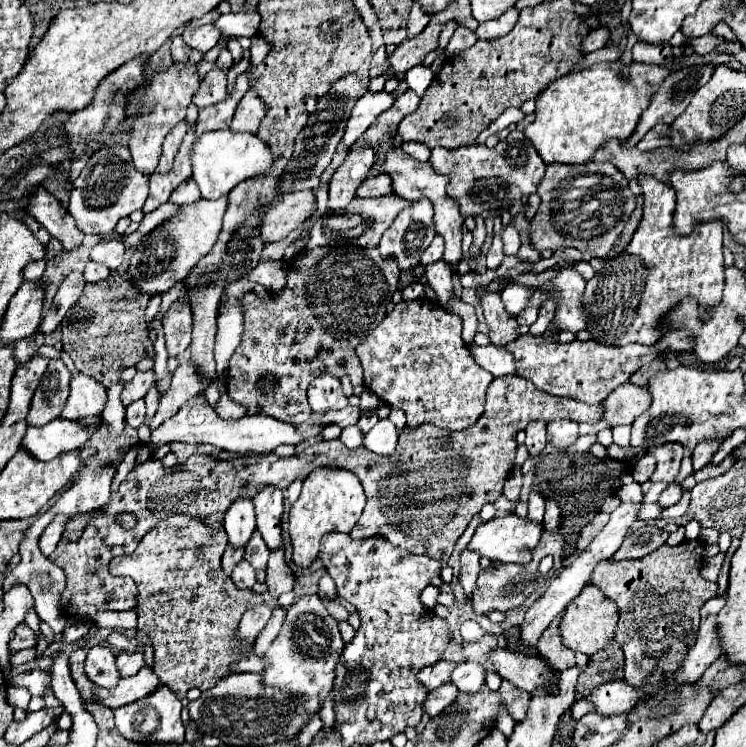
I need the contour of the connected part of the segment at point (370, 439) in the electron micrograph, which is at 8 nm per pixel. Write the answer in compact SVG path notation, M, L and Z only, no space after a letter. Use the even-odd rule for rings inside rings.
M386 418L380 420L364 438L364 446L376 454L392 454L396 448L398 430L396 426Z

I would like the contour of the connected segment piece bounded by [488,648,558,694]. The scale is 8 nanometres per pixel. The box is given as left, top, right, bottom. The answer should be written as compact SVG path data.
M502 648L492 650L488 654L488 662L502 678L514 682L520 690L526 690L530 694L536 690L536 686L544 686L550 692L552 680L558 678L558 674L546 668L546 664L540 658L516 654Z

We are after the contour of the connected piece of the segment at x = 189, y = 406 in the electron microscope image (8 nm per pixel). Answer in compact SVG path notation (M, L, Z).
M204 396L190 398L178 414L168 418L160 428L152 430L152 436L144 442L152 452L158 450L164 444L170 442L186 442L186 444L212 444L220 450L228 450L234 454L260 454L260 452L272 452L280 444L298 444L300 442L300 430L292 424L274 420L270 416L244 416L240 420L222 420L212 406L206 402Z

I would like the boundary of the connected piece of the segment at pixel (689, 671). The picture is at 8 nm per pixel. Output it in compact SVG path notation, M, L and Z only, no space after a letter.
M726 594L712 598L702 606L702 622L698 630L696 644L690 648L680 668L676 670L676 684L694 684L702 678L704 670L720 656L720 644L716 638L716 616L726 604Z

